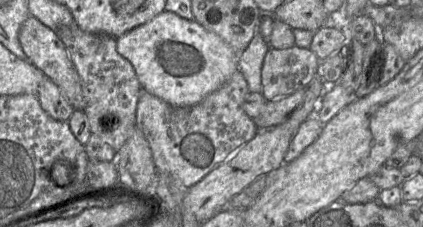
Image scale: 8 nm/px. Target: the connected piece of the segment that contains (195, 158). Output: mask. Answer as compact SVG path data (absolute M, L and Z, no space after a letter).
M236 70L220 88L191 106L174 106L141 88L136 107L136 127L147 140L158 173L167 173L190 188L230 158L258 132L242 104L248 84Z

